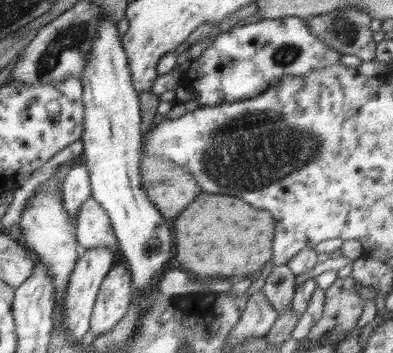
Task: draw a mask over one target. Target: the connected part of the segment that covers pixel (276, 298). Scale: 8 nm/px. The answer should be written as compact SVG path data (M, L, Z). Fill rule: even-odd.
M287 264L274 265L261 288L270 305L279 315L290 312L292 296L297 289L295 279L296 275L290 271Z

